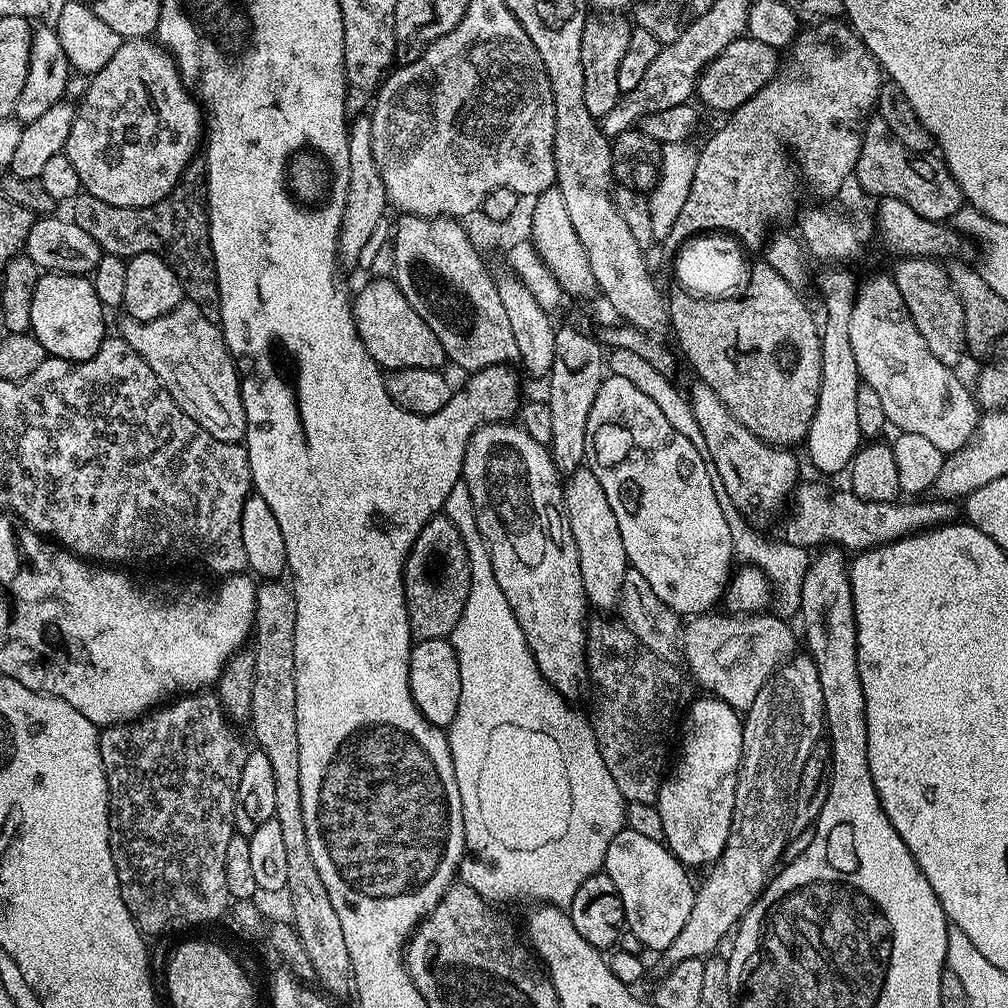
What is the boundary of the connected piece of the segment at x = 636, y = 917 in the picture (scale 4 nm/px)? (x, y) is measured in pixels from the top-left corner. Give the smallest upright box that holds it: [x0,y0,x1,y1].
[602,826,697,954]

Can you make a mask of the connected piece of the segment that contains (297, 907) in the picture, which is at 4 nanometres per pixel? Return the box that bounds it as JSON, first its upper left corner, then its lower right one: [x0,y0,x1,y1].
[250,582,354,997]

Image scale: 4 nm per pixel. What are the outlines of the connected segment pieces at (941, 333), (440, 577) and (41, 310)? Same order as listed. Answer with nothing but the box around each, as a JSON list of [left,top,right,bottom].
[[894,255,968,366],[404,514,471,641],[30,272,106,360]]

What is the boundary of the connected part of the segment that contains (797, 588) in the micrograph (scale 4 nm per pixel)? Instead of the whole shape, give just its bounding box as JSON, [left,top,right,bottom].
[723,503,812,619]

